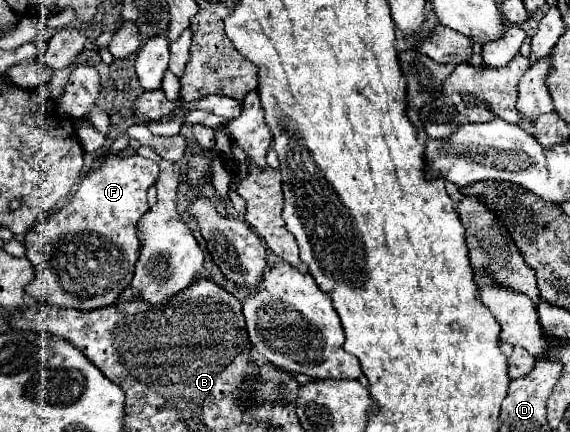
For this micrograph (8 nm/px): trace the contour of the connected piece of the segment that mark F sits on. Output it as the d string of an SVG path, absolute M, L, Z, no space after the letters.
M112 154L104 158L100 170L90 170L82 180L74 198L58 210L44 224L36 224L24 240L26 258L36 268L36 278L28 286L28 294L48 306L74 308L74 310L98 310L116 302L116 298L130 286L134 276L134 264L138 258L138 236L136 222L150 208L146 200L146 190L158 178L158 164L142 156L118 158Z

